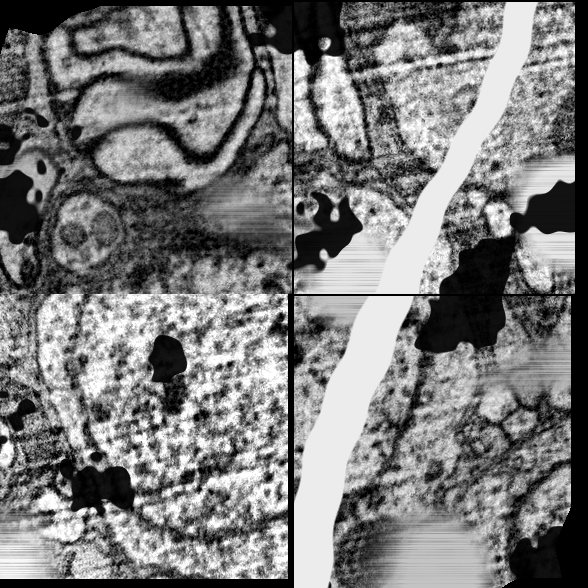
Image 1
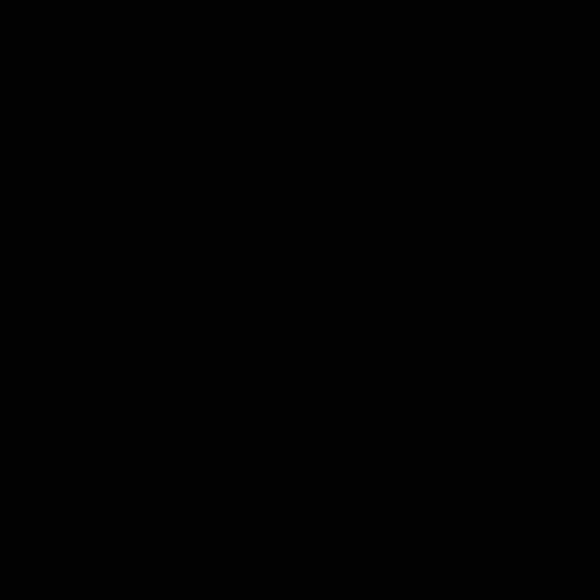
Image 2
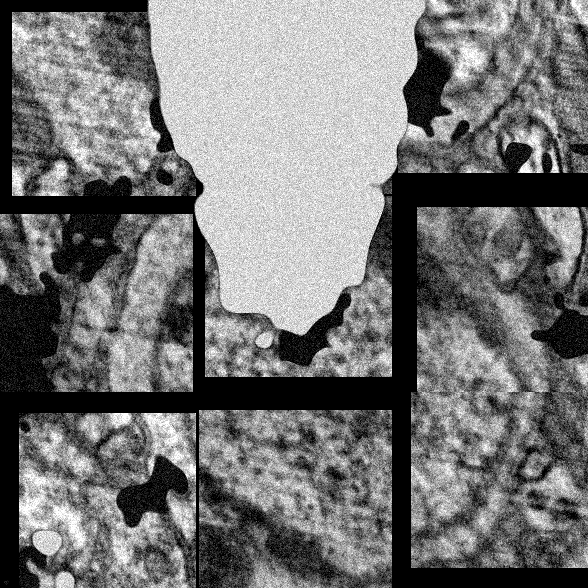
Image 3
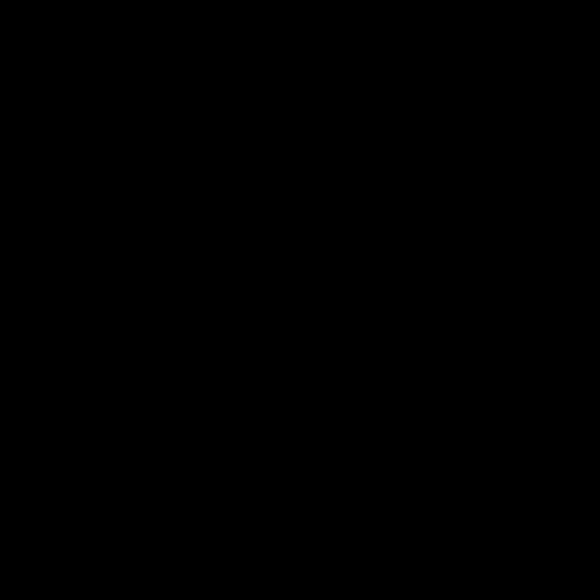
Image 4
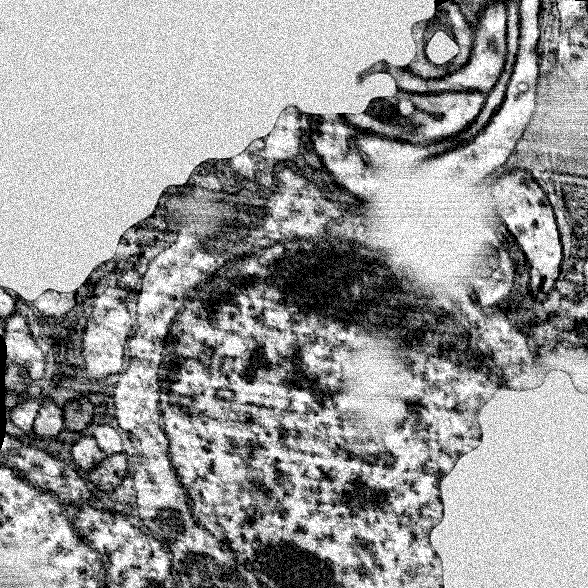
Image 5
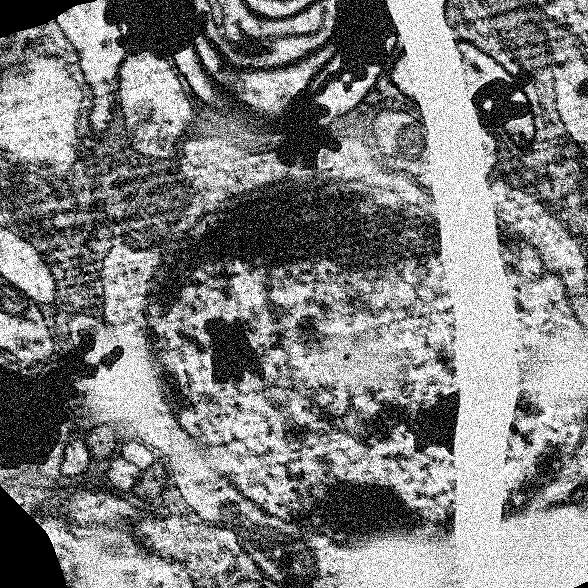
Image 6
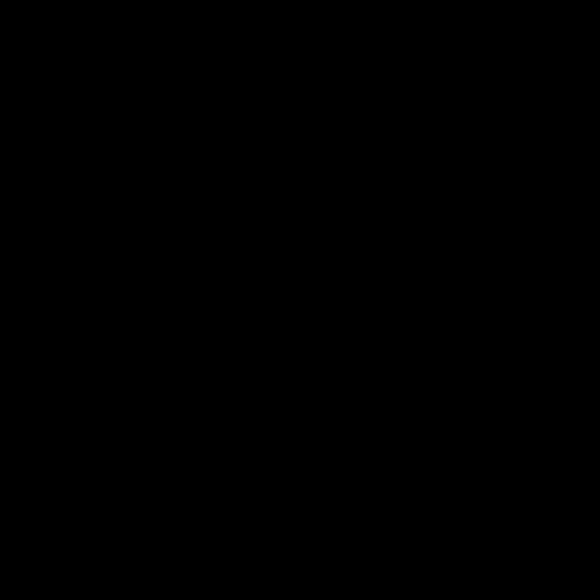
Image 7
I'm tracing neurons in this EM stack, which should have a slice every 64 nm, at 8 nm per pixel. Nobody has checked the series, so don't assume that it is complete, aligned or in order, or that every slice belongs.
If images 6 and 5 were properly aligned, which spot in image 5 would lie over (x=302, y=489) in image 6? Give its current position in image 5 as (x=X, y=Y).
(x=252, y=531)

